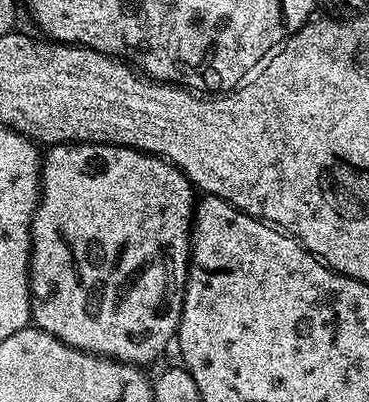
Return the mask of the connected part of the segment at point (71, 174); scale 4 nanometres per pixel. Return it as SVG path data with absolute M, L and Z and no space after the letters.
M66 142L51 147L40 168L40 203L32 217L32 263L28 283L32 289L31 325L76 350L113 358L115 362L152 362L168 345L173 345L180 316L184 312L184 285L188 279L188 255L192 237L192 215L198 201L189 178L172 162L128 146L109 146L106 142Z

